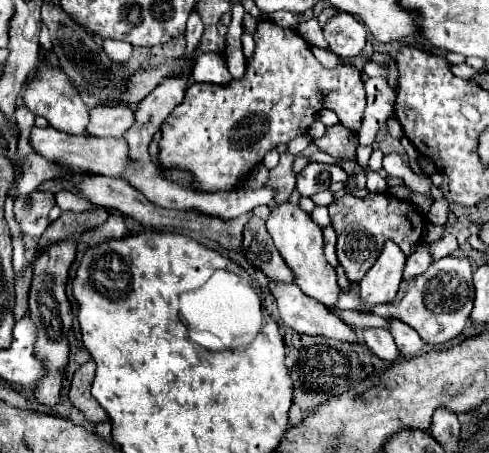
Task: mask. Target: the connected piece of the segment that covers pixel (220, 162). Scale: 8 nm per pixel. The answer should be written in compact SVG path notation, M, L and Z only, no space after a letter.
M263 19L255 33L255 53L247 59L247 69L241 79L231 79L227 85L193 83L181 107L175 107L173 115L161 125L159 163L165 167L181 167L193 173L201 191L231 191L239 183L241 175L251 171L263 161L265 153L279 143L289 143L301 133L307 133L321 109L331 109L341 119L341 125L349 131L359 131L363 111L367 105L361 71L355 65L339 63L335 69L325 69L313 55L309 43L293 29L283 29L277 23Z

